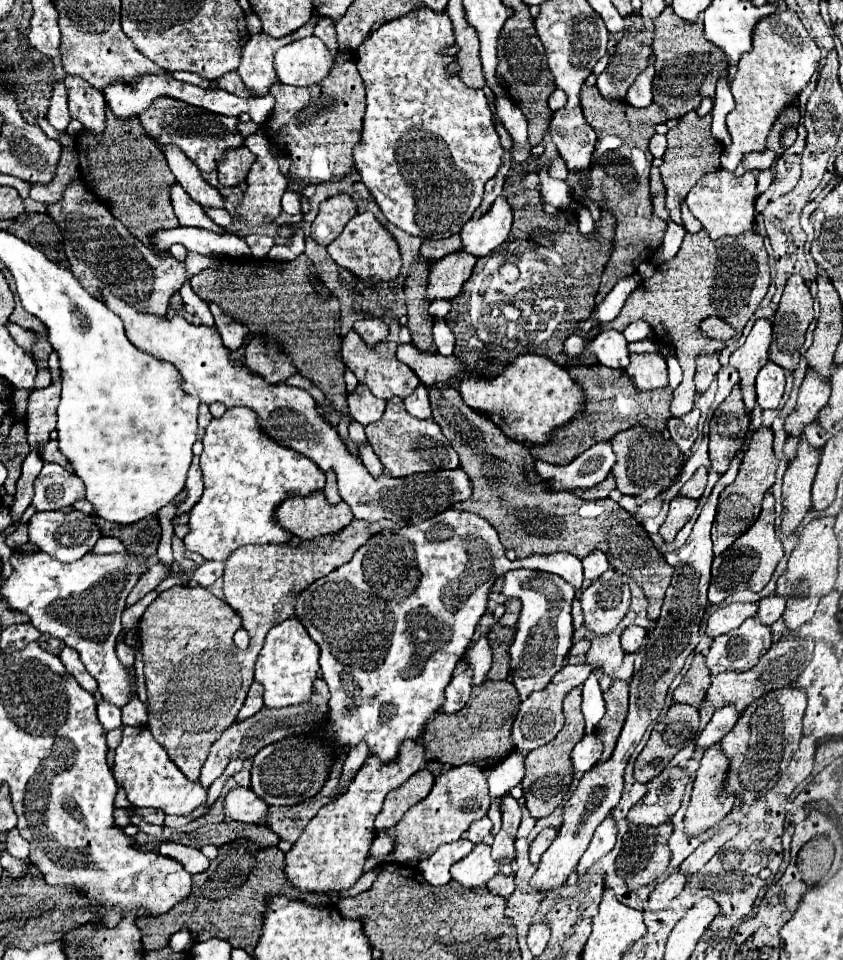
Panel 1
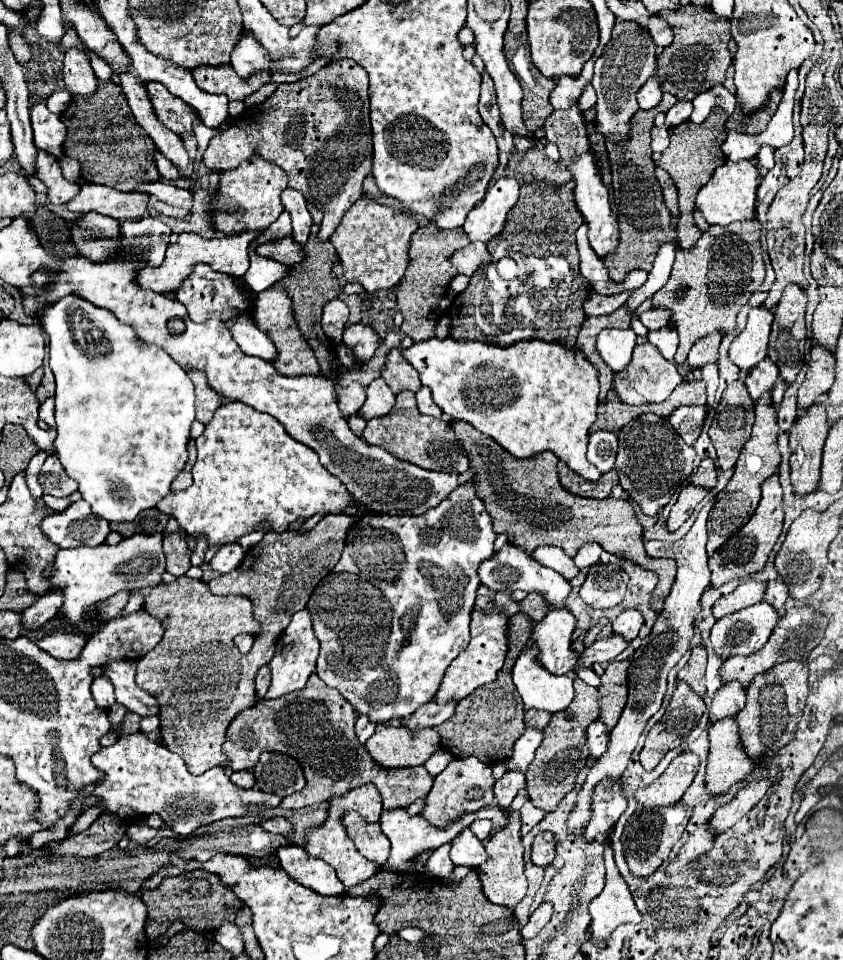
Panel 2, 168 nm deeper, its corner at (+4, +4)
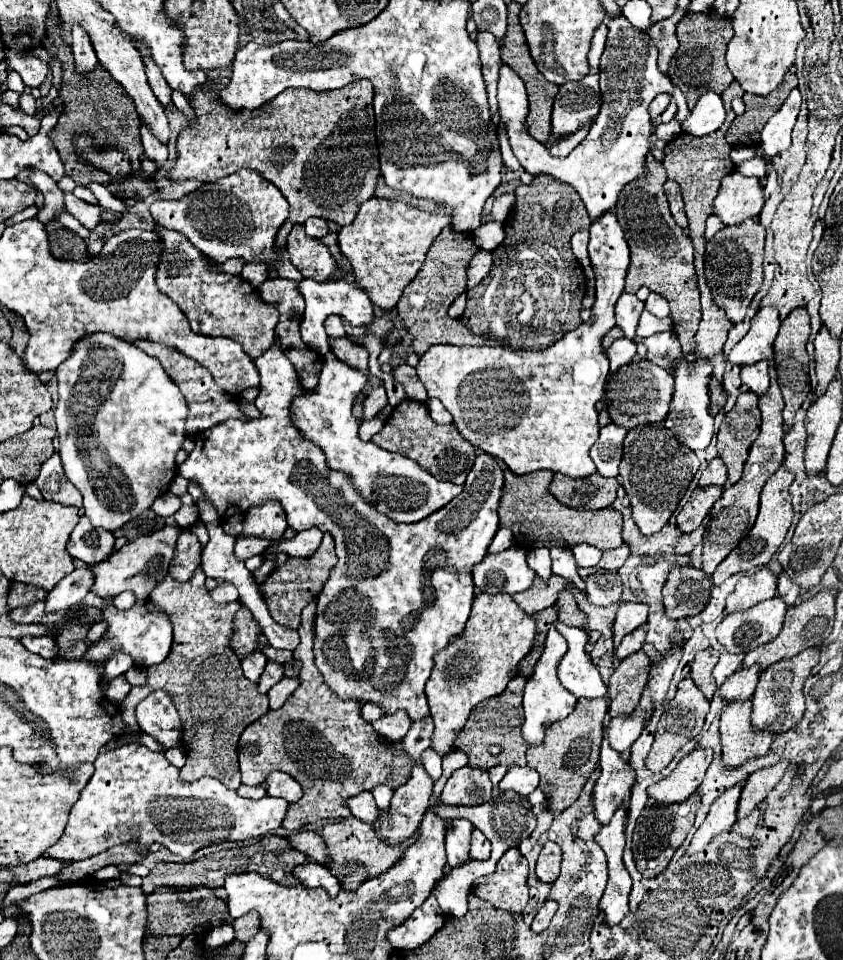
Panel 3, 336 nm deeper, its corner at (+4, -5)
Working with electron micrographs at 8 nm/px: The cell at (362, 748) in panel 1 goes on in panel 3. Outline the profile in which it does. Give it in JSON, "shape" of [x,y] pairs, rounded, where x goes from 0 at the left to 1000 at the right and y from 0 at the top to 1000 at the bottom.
{"shape":[[[432,732],[429,736],[429,747],[437,751],[437,753],[441,753],[441,751],[446,751],[448,747],[453,745],[453,739],[448,736],[448,734],[444,734],[444,732]]]}

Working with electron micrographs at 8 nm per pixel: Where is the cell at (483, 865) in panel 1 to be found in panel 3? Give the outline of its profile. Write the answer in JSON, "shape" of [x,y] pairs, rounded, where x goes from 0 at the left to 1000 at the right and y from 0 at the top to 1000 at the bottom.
{"shape":[[[539,853],[531,857],[529,864],[529,893],[534,903],[546,903],[555,897],[555,884],[558,884],[558,868],[560,857],[553,853]]]}

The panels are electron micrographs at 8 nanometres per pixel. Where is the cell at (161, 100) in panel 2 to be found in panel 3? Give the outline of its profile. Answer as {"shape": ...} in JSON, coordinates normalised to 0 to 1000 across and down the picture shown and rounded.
{"shape":[[[161,47],[161,49],[164,49],[164,53],[166,53],[166,57],[168,57],[168,64],[171,64],[171,70],[173,70],[173,78],[176,78],[176,86],[178,86],[183,99],[187,101],[187,105],[190,105],[192,109],[204,107],[204,103],[202,103],[204,93],[202,93],[202,89],[197,86],[197,82],[192,80],[190,72],[185,72],[185,66],[180,64],[180,57],[176,55],[176,51],[171,51],[171,47]]]}

